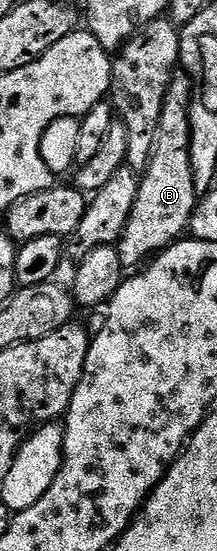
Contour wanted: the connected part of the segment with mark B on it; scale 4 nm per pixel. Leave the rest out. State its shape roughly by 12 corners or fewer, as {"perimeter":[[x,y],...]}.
{"perimeter":[[175,74],[132,217],[116,244],[141,268],[189,232],[190,76]]}

